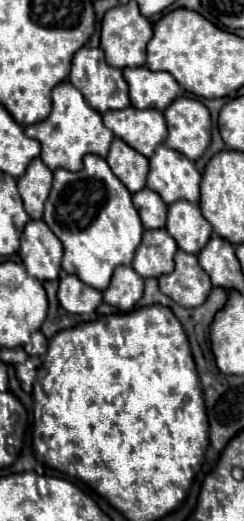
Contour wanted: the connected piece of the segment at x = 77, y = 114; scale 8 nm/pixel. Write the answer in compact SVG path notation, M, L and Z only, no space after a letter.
M63 81L53 89L51 115L41 123L27 125L25 133L27 133L27 137L37 139L41 143L41 159L51 171L55 171L59 167L67 169L67 171L79 171L79 169L83 169L83 157L89 153L107 157L109 145L115 137L111 133L111 129L107 129L103 125L101 115L87 105L83 95L79 93L79 89L75 89L69 81Z

